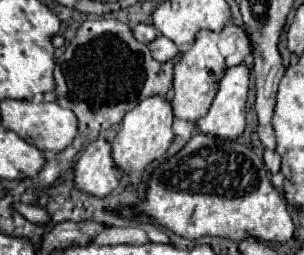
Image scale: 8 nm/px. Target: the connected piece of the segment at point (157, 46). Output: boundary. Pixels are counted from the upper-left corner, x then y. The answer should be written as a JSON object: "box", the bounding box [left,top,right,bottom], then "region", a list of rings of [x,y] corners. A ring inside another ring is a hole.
{"box":[149,36,179,62],"region":[[[157,36],[157,38],[149,44],[149,50],[153,52],[153,58],[159,60],[159,62],[167,62],[167,60],[171,60],[171,58],[179,52],[177,46],[175,46],[169,38],[165,38],[165,36]]]}

